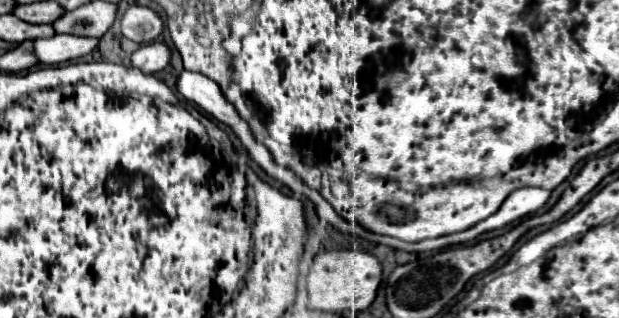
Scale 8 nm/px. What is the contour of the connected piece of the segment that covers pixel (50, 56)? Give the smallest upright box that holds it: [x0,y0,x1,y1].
[34,35,98,65]

